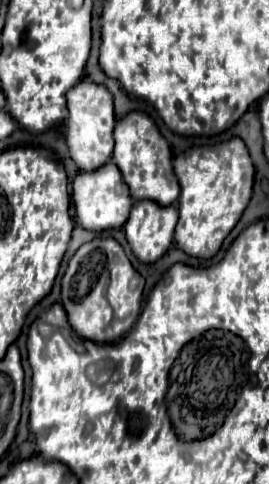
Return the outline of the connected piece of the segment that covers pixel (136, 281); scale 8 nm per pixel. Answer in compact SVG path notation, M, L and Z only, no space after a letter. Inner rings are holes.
M94 238L70 258L62 278L62 306L78 336L94 342L116 342L136 322L142 308L144 278L134 270L124 248L112 238Z

